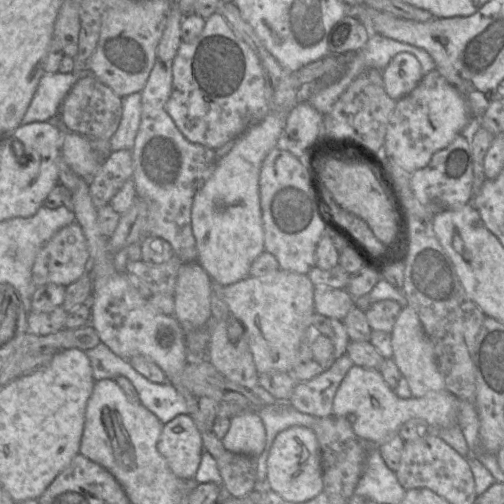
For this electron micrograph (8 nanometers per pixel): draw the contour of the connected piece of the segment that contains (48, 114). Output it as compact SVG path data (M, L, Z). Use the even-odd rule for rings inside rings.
M87 70L72 71L70 73L45 73L37 86L34 96L21 121L22 125L36 121L56 124L56 116L60 116L62 102L74 85Z

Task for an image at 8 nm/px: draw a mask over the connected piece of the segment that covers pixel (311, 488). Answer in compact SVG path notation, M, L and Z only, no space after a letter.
M292 426L277 434L267 459L265 485L284 500L293 503L309 501L323 492L321 450L312 429Z

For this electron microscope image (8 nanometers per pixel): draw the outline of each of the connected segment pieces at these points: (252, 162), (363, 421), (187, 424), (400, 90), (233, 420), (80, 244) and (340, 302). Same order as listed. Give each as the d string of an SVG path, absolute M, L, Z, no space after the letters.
M270 111L261 122L236 138L233 148L218 159L213 174L194 196L191 225L197 262L222 287L250 276L251 264L264 251L259 175L265 157L284 131L286 119L287 114Z
M353 365L342 380L333 400L333 415L345 418L354 433L371 446L380 445L394 434L402 424L420 418L431 428L450 428L458 424L460 400L444 390L431 392L420 398L399 398L386 384L379 370Z
M188 414L163 424L157 448L179 479L193 480L204 449L201 434Z
M410 53L397 54L383 70L385 91L396 101L409 94L423 77L420 62Z
M249 411L230 418L230 428L221 443L229 452L257 458L265 448L266 432L258 413Z
M74 221L58 230L40 249L32 267L32 280L36 286L54 283L66 287L88 271L88 267L87 241L81 226Z
M314 287L315 313L342 321L354 306L355 299L346 289Z

